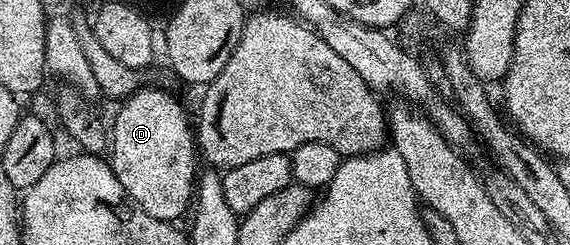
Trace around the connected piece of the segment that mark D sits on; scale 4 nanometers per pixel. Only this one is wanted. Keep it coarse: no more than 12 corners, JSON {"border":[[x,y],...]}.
{"border":[[164,91],[129,96],[110,166],[147,215],[179,220],[198,144]]}

